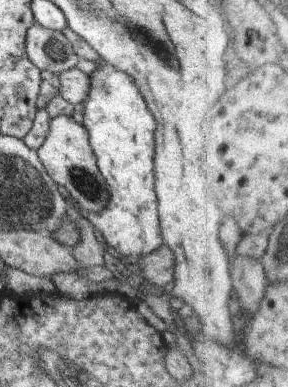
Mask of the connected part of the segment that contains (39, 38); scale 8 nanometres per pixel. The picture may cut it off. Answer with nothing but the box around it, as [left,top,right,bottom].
[26,22,80,74]

